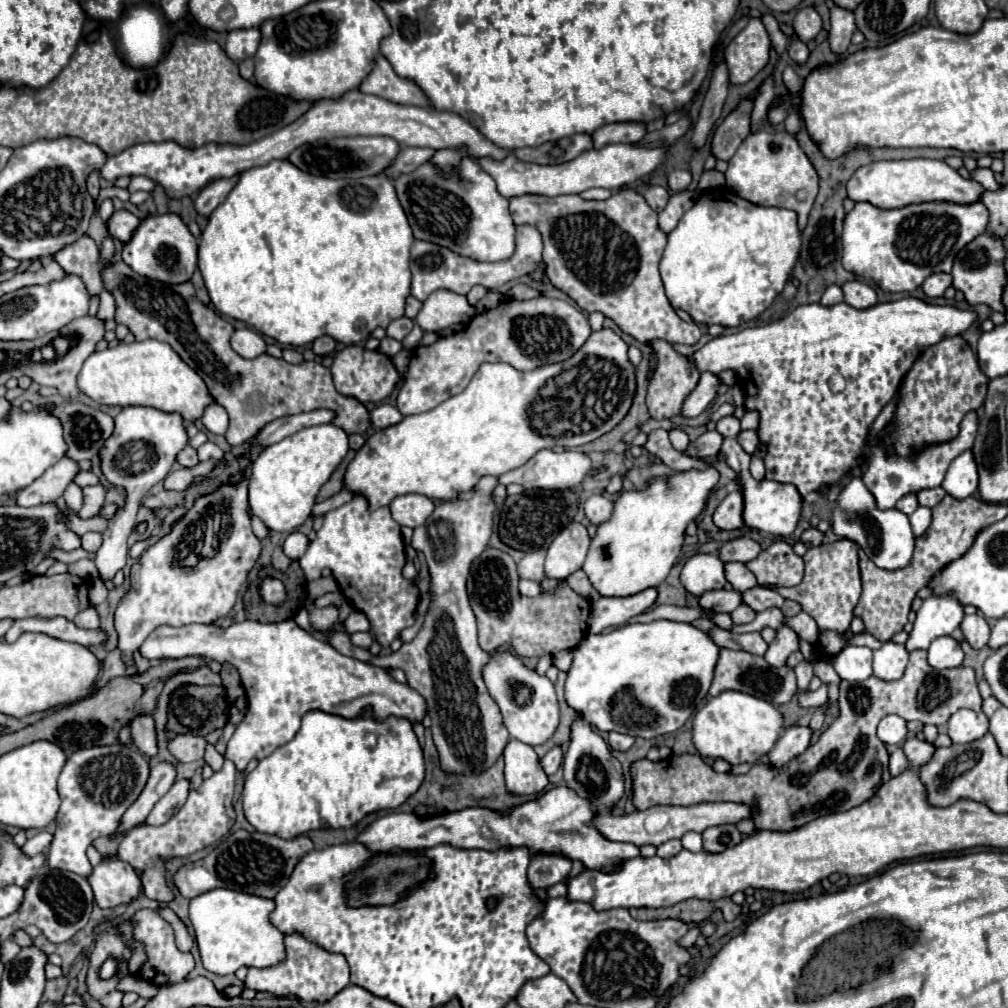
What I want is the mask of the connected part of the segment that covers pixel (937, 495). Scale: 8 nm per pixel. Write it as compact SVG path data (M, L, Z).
M938 486L938 488L930 488L930 490L920 490L916 496L918 496L918 502L922 506L934 508L944 498L944 490Z

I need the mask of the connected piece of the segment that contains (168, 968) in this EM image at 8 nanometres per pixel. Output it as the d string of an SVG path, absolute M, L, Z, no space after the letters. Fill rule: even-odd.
M142 908L142 910L134 912L134 916L128 918L128 922L132 922L132 940L140 942L144 946L144 952L146 952L146 962L138 972L140 980L146 980L146 982L156 984L156 986L184 982L186 976L194 970L194 958L190 952L180 952L176 948L172 926L150 908Z

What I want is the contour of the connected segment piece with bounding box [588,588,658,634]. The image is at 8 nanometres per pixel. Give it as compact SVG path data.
M648 588L626 598L600 598L592 604L592 614L588 618L588 632L600 634L604 628L626 624L632 616L650 610L656 598L658 588Z

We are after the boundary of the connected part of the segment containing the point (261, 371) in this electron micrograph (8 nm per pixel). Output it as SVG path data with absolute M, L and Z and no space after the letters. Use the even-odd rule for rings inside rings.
M124 262L112 264L102 270L104 286L116 298L116 322L126 324L136 340L156 338L168 342L180 358L196 370L206 382L212 398L226 408L230 416L228 444L242 444L258 434L268 422L308 412L312 408L330 408L336 412L334 424L348 434L364 434L370 426L370 414L362 402L336 392L332 384L332 374L318 362L288 364L286 360L262 354L254 360L238 356L230 348L230 336L226 328L232 328L224 318L220 318L212 308L194 300L194 286L190 282L180 286L162 286L162 282L138 276Z

